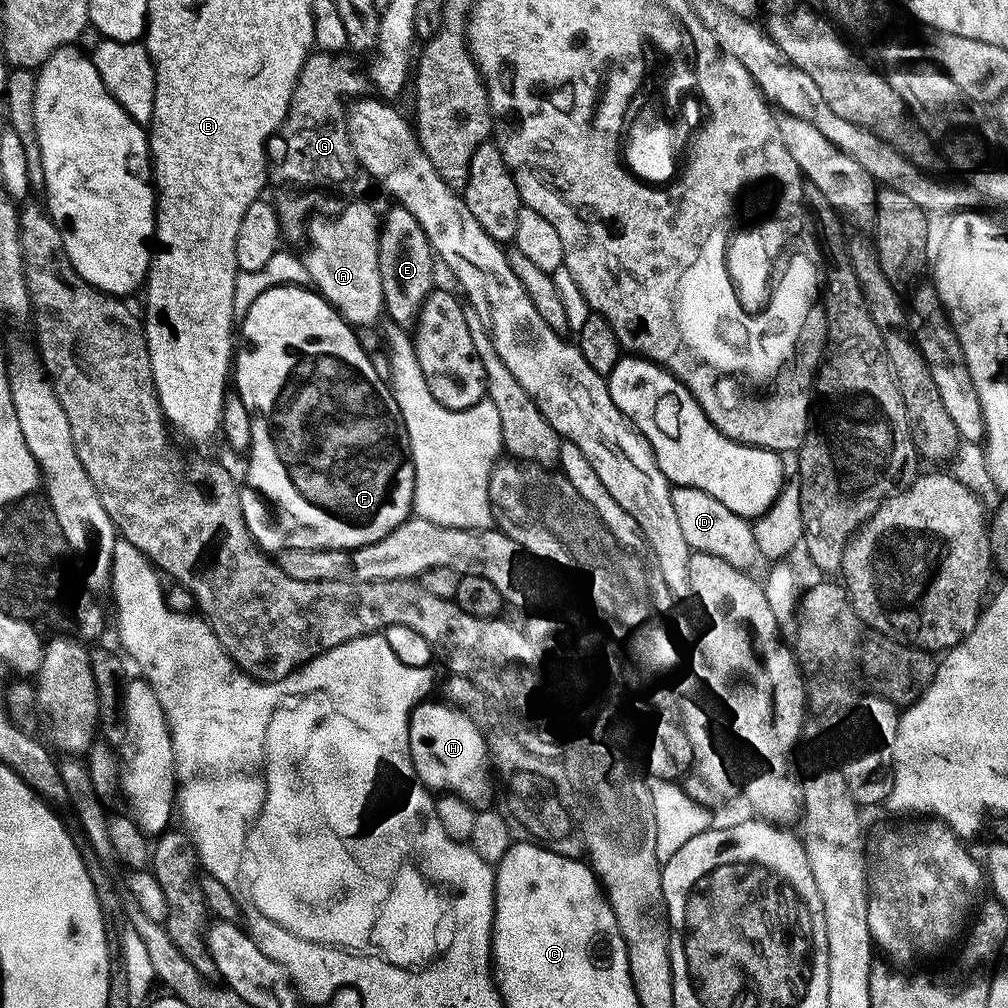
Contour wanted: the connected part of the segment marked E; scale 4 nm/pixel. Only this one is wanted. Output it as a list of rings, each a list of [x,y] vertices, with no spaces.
[[[392,206],[388,217],[383,217],[380,228],[380,273],[382,274],[382,294],[386,316],[397,328],[411,329],[420,316],[420,308],[434,291],[438,260],[428,240],[426,230],[410,214],[410,210]]]

